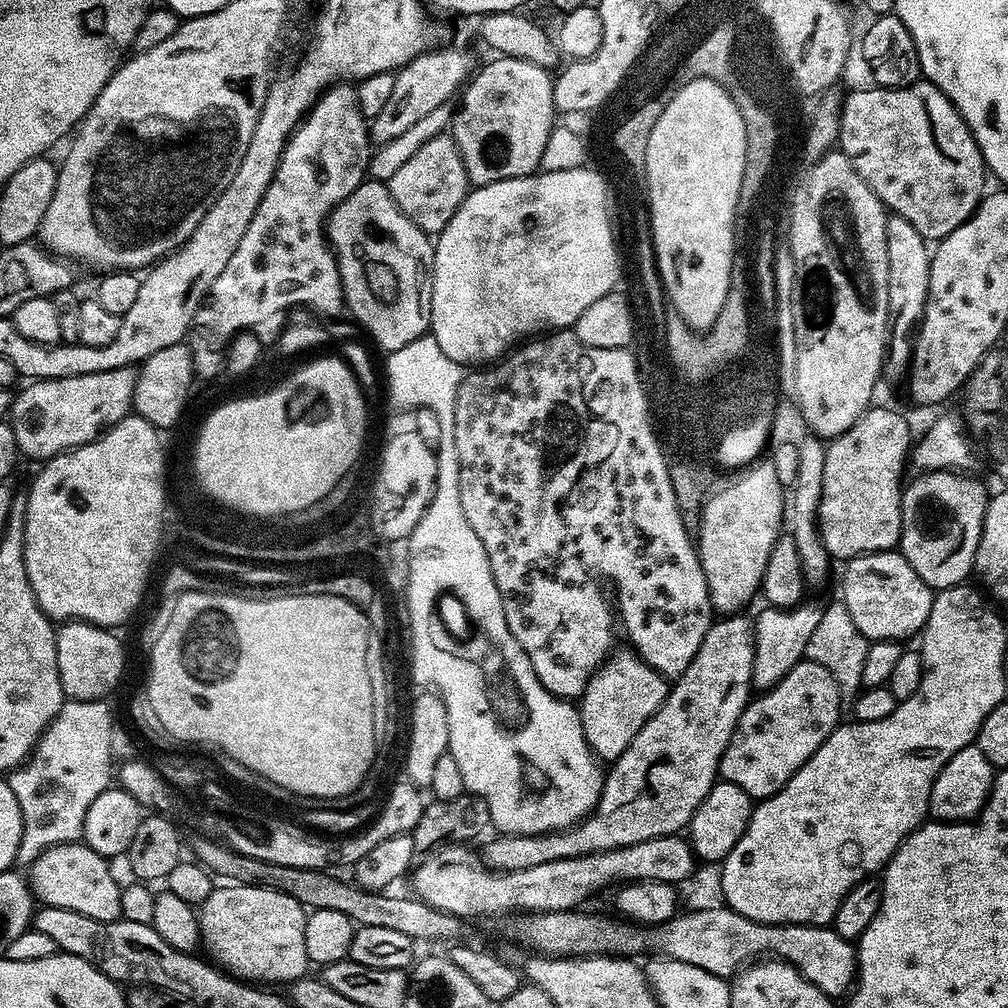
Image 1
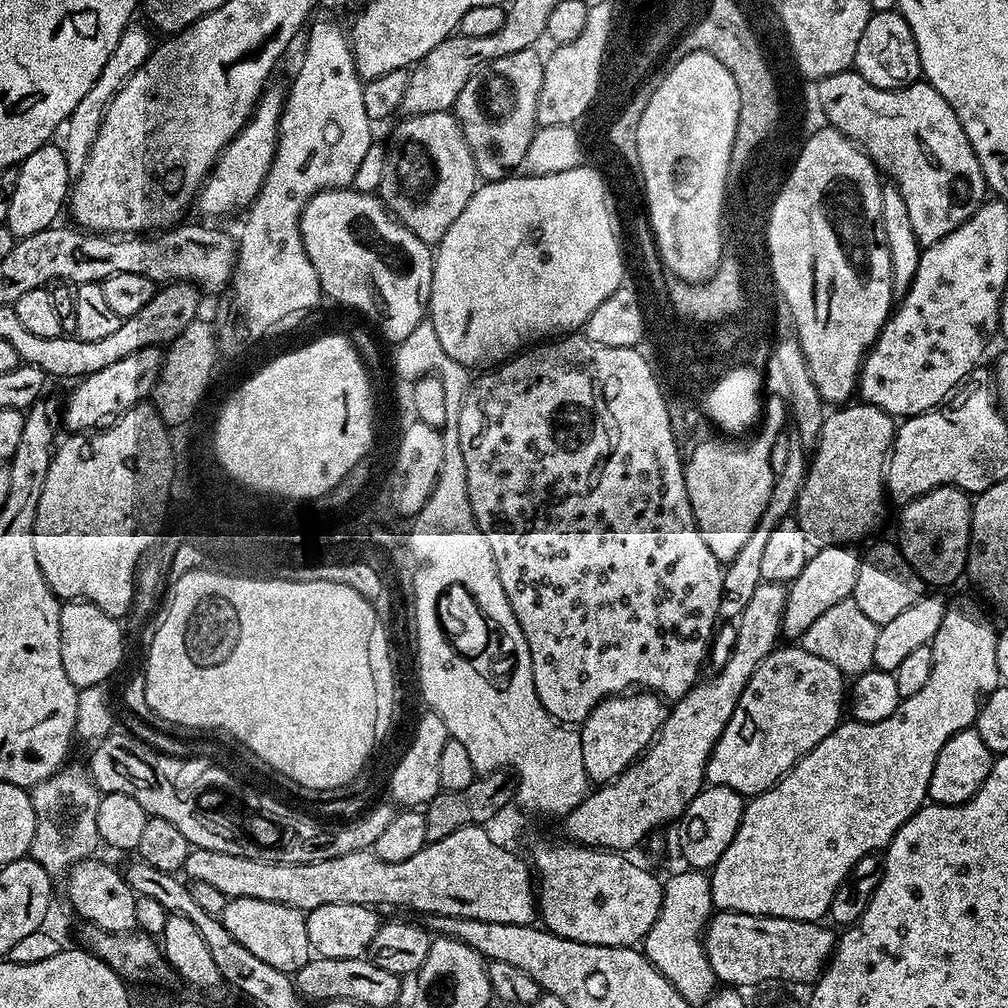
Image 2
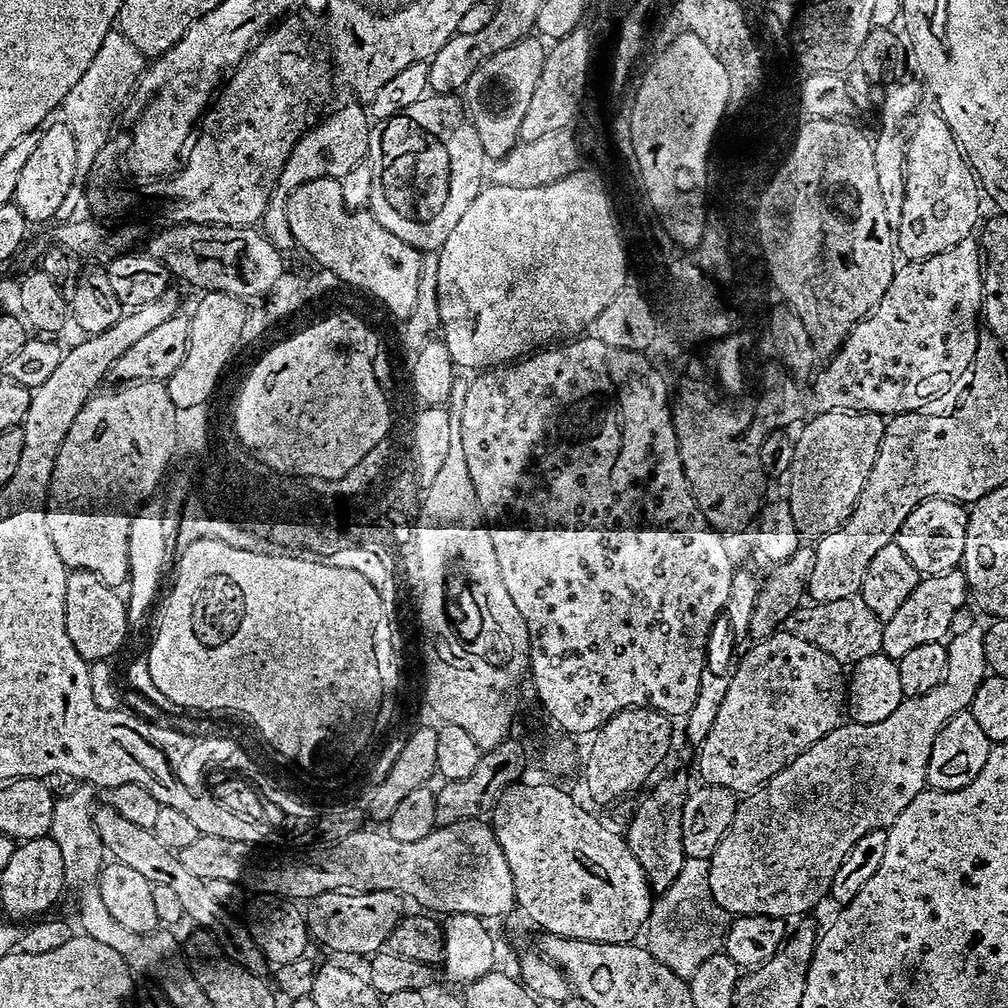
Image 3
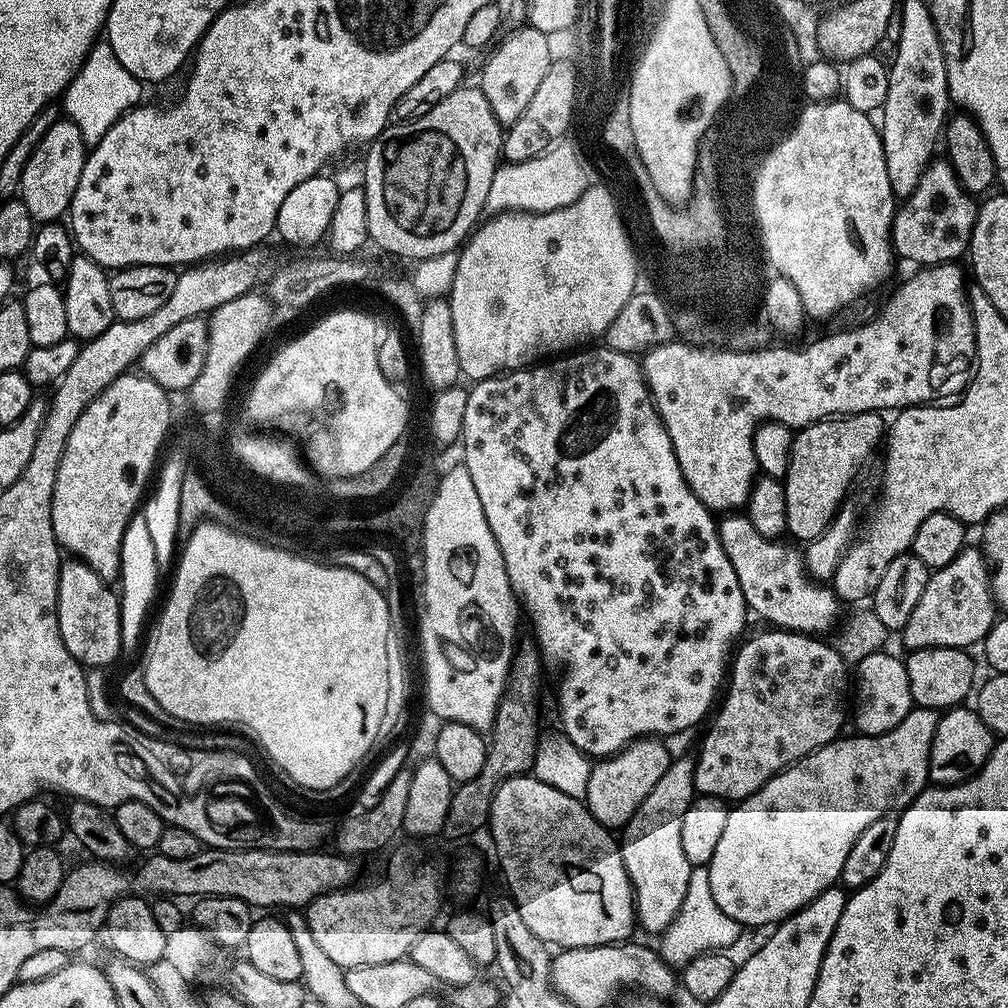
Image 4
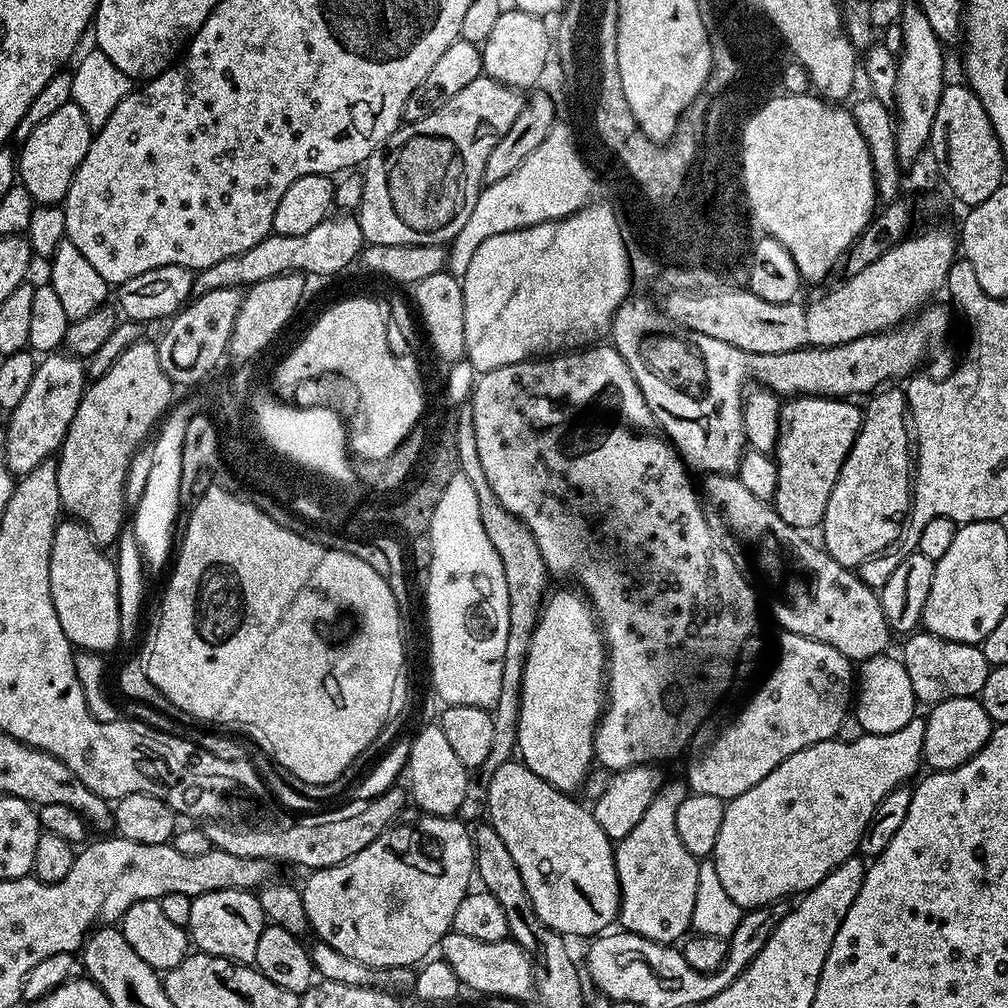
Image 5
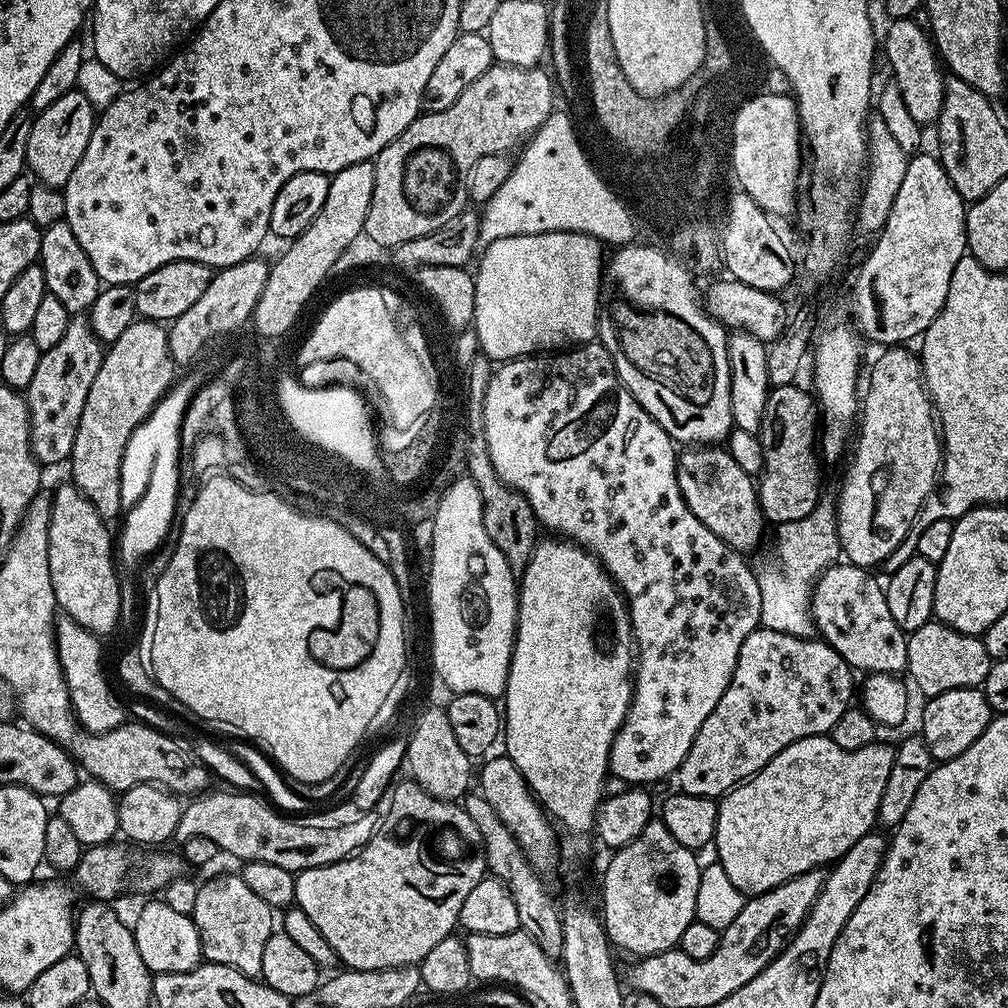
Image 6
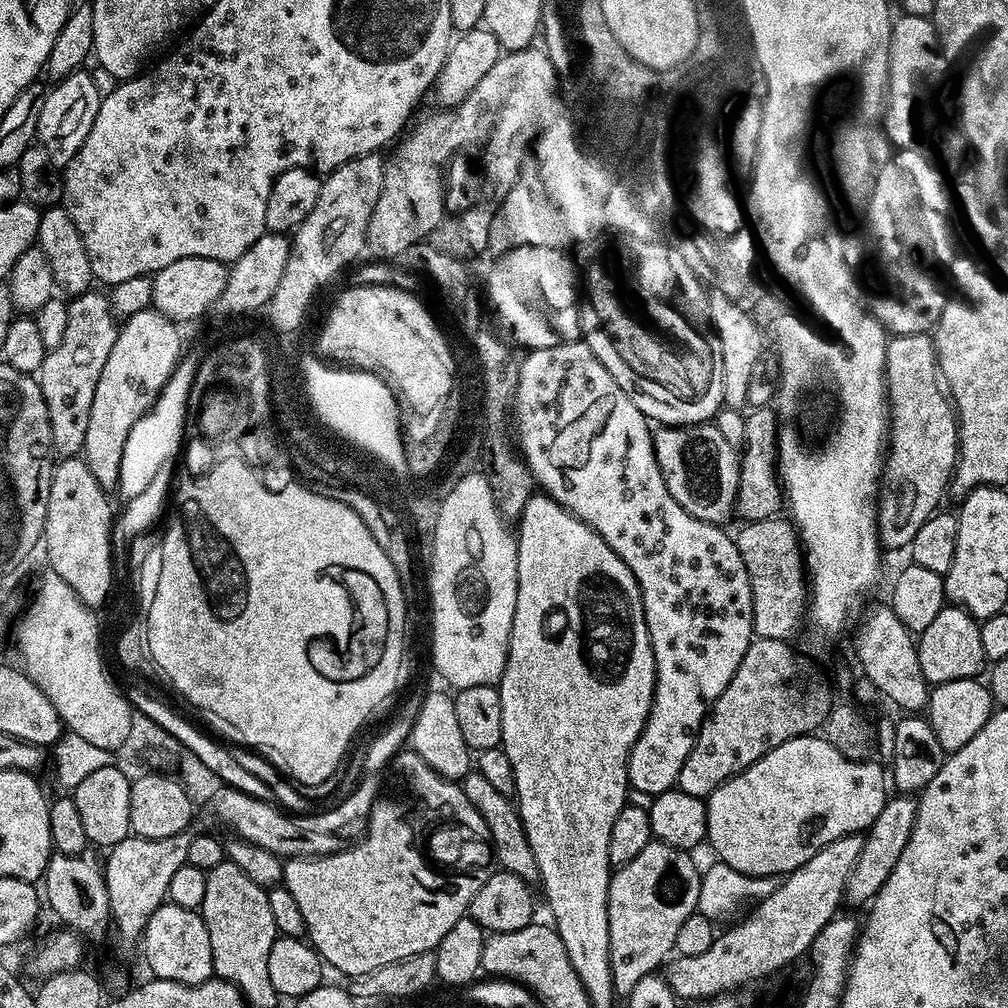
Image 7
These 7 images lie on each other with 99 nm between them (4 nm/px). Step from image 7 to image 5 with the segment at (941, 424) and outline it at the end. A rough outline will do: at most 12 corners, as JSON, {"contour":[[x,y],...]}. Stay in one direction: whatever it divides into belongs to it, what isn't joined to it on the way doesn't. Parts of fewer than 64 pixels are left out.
{"contour":[[885,386],[834,482],[825,552],[856,570],[912,507],[905,393]]}

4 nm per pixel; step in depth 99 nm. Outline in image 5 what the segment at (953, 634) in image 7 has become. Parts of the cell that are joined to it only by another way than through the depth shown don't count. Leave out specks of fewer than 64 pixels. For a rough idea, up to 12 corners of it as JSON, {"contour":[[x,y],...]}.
{"contour":[[923,630],[902,659],[921,705],[979,697],[983,647]]}

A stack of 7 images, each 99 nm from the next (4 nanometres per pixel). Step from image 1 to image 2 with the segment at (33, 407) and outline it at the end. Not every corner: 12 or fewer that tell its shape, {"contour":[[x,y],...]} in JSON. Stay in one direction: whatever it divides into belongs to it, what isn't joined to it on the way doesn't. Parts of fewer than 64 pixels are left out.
{"contour":[[134,350],[83,377],[63,427],[84,434],[147,401],[164,352]]}

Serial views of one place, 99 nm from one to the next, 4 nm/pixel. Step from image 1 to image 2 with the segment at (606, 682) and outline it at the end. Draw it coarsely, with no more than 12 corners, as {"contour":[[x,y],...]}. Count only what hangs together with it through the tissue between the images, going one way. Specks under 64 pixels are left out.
{"contour":[[647,690],[610,696],[578,728],[599,786],[652,745],[668,713]]}

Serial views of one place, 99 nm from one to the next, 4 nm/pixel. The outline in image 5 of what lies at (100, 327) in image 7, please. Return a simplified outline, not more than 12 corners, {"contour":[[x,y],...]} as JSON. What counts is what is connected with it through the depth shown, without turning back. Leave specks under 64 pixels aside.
{"contour":[[45,355],[11,409],[6,466],[30,474],[64,447],[85,361]]}

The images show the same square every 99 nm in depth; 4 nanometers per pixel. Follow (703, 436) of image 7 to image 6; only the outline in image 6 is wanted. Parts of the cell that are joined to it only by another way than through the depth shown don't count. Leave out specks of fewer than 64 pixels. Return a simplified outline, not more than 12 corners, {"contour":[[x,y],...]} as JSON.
{"contour":[[724,446],[676,462],[688,508],[733,552],[759,549],[753,477]]}

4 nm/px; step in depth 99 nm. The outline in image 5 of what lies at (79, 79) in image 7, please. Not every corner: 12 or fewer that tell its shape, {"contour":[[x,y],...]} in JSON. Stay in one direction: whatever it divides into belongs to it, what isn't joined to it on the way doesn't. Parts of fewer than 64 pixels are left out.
{"contour":[[58,106],[18,148],[18,180],[37,205],[59,205],[93,135]]}

